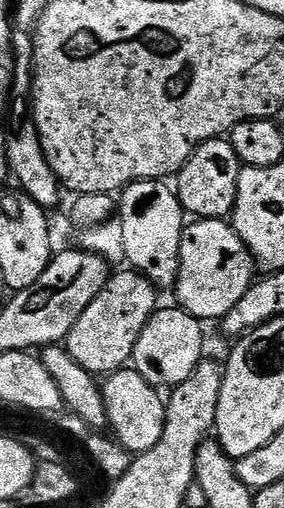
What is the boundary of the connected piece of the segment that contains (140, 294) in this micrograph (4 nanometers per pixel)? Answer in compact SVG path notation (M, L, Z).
M113 272L109 276L106 287L100 292L98 299L94 299L94 303L90 303L86 311L82 311L78 323L74 323L67 335L68 353L79 365L86 367L90 374L107 375L125 368L132 360L138 335L142 335L146 323L158 308L156 286L141 273L127 272Z

